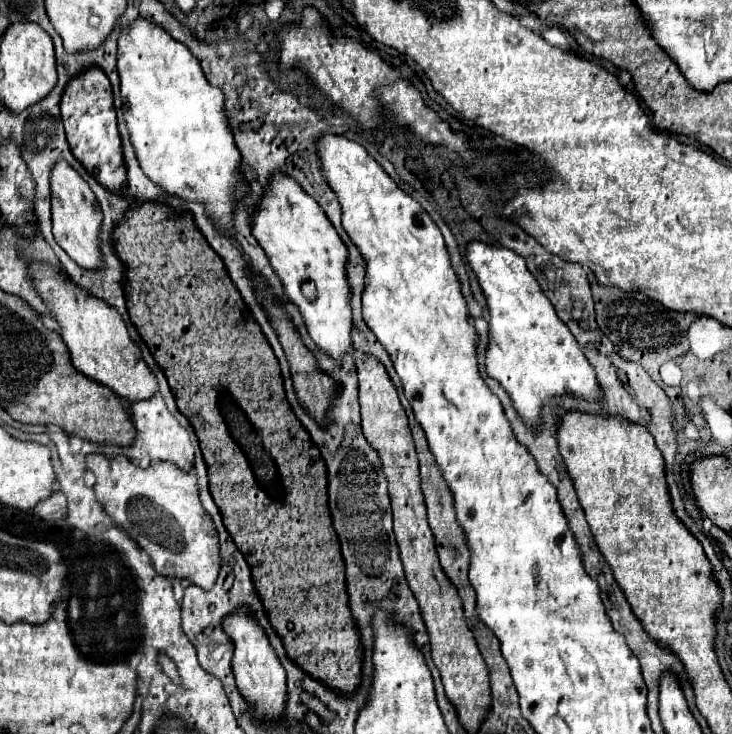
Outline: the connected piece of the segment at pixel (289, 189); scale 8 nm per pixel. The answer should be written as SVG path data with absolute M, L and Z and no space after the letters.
M276 174L252 218L252 234L270 258L284 294L300 310L314 344L340 364L352 352L352 288L346 276L348 248L318 202L298 188L292 178Z

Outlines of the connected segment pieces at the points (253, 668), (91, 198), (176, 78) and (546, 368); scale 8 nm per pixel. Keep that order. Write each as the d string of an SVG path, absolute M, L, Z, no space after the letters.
M246 606L236 608L230 616L226 616L226 620L222 620L222 628L234 644L232 670L236 676L238 690L250 704L254 704L256 714L262 714L262 718L278 718L282 714L284 702L286 702L286 672L280 664L264 628L260 628L256 616Z
M64 160L52 168L52 226L54 238L66 254L86 270L102 270L104 256L100 248L102 234L102 210L100 204L90 190L90 186L80 178L76 170L72 170Z
M136 20L118 40L118 72L122 82L122 102L126 126L142 172L180 202L198 202L206 214L220 214L224 232L232 230L236 204L250 194L250 184L242 170L242 156L234 144L230 122L226 120L224 94L204 78L204 72L188 48L174 40L164 28L150 20Z
M474 240L468 246L468 262L478 276L490 310L490 344L486 354L486 372L490 378L498 380L500 386L506 390L514 410L524 420L524 424L536 432L542 430L540 410L548 400L560 398L566 392L574 392L574 396L580 396L588 402L602 402L602 388L598 388L592 364L586 360L586 356L582 356L578 342L568 332L566 324L562 324L562 320L556 316L554 306L542 294L534 276L528 272L524 258L508 248L492 248Z

